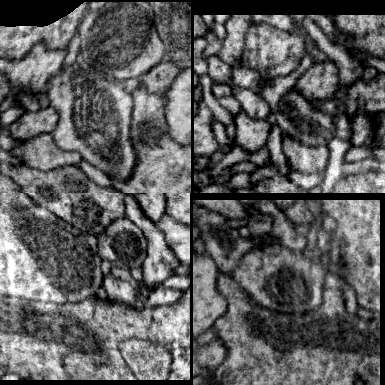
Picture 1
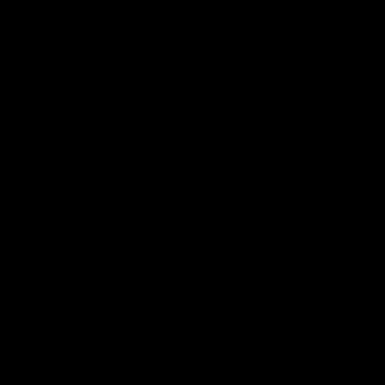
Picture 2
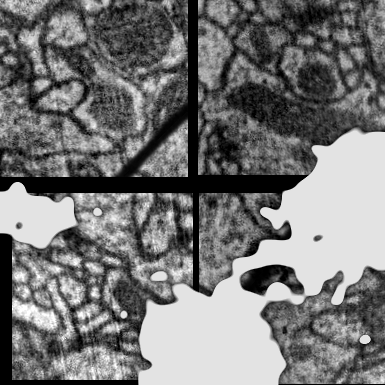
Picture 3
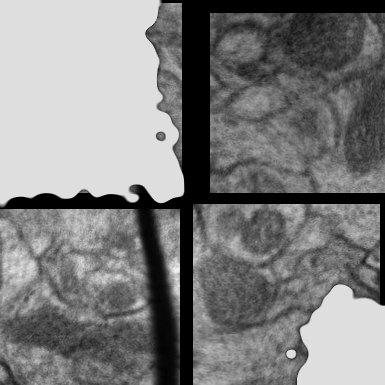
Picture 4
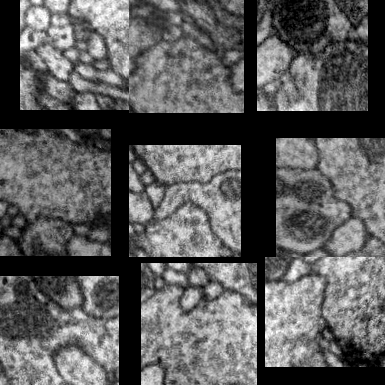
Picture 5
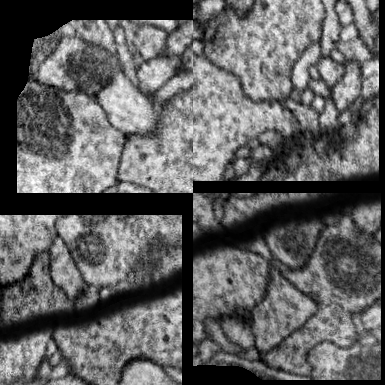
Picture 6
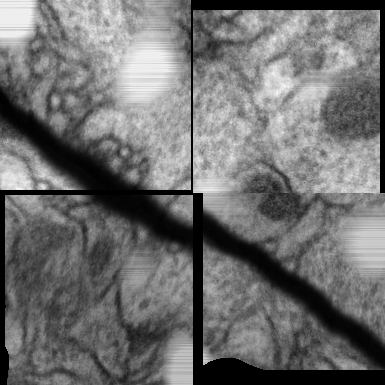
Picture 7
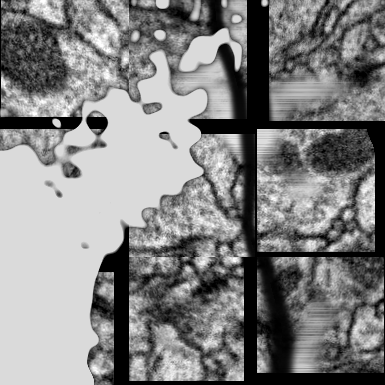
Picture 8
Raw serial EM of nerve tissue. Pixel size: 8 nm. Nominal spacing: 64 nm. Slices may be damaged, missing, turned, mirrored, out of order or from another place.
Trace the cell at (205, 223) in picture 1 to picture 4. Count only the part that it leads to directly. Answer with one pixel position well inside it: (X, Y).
(71, 273)

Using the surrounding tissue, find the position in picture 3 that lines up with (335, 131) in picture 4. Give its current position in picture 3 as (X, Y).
(139, 105)

